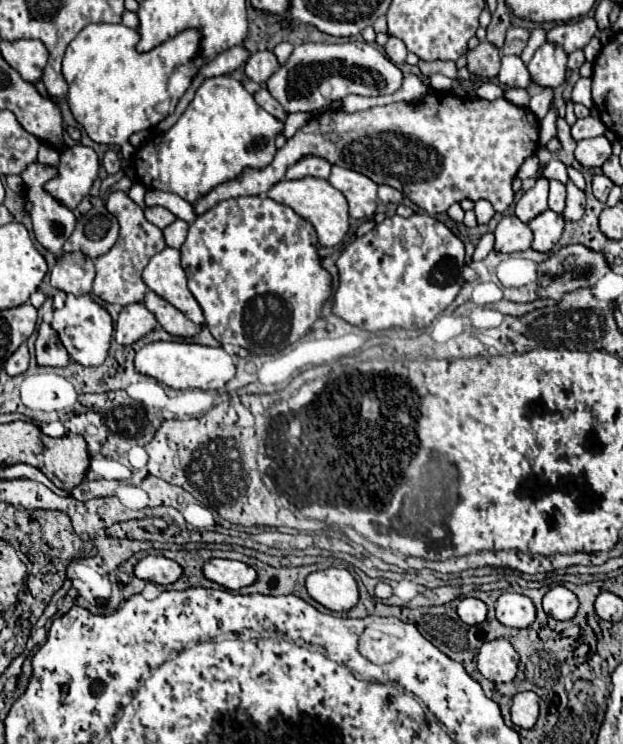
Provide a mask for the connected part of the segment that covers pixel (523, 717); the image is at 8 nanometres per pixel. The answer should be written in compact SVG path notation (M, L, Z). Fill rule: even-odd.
M519 692L513 698L511 720L517 728L533 728L539 718L539 696L535 692Z

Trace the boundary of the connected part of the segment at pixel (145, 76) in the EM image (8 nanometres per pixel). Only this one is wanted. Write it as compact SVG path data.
M89 24L85 26L75 40L67 46L65 58L63 58L63 78L69 84L67 90L67 102L73 118L85 128L89 138L99 144L117 144L121 147L124 160L134 158L136 149L129 143L129 137L133 132L147 130L157 126L163 120L163 114L155 110L157 104L167 102L171 106L177 104L185 88L191 84L193 76L199 72L203 58L199 58L199 40L201 34L197 30L185 30L177 34L175 38L167 40L165 44L153 48L151 52L137 52L135 44L139 42L139 32L131 30L123 24Z

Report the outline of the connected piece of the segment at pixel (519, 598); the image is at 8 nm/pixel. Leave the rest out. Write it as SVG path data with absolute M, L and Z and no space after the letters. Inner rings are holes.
M501 594L497 600L497 620L509 628L529 628L535 622L535 604L523 594Z

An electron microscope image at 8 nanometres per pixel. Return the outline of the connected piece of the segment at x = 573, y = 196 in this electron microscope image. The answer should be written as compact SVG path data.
M569 180L567 182L567 206L563 210L565 220L579 220L585 212L585 194Z

